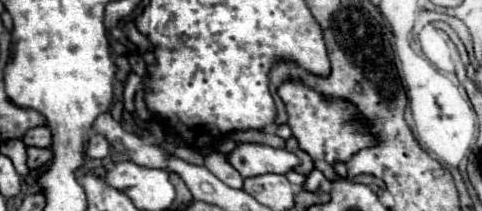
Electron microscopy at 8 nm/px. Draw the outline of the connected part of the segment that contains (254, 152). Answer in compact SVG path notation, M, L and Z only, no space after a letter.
M240 144L230 156L228 162L244 176L260 174L286 174L300 164L300 158L288 150L262 146L262 144Z

